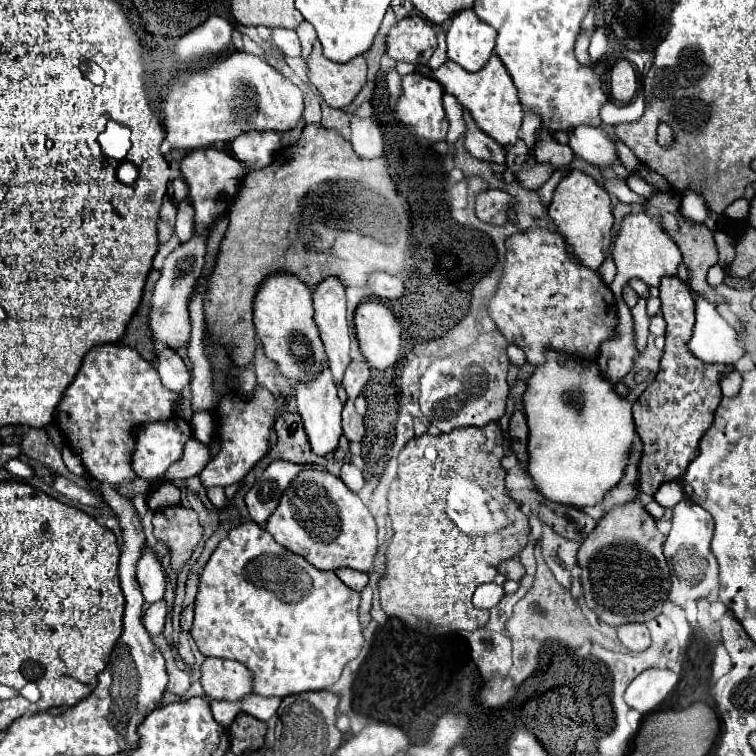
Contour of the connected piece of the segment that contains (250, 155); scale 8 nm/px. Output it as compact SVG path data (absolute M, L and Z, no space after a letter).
M245 132L231 144L233 156L241 162L245 172L261 170L273 162L275 150L281 146L279 132Z

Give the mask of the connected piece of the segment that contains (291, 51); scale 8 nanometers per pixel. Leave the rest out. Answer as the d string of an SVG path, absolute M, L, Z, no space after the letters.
M275 28L271 36L273 36L275 46L277 46L285 56L299 56L299 52L301 52L301 44L299 44L299 38L297 38L295 30Z

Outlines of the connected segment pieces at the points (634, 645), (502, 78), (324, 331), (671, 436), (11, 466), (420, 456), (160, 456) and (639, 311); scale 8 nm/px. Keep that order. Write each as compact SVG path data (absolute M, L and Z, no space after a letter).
M623 624L617 628L617 636L619 636L621 644L633 652L641 652L641 650L649 648L649 644L651 644L649 630L645 624Z
M497 54L489 58L489 62L477 74L465 72L459 64L447 60L433 72L433 78L443 86L445 92L453 94L463 108L467 108L477 122L477 126L497 140L501 146L511 146L517 142L517 132L523 120L523 108L517 96L517 88L513 88L513 80L509 80L509 72L505 72L505 64L497 60Z
M335 276L325 278L313 292L313 304L315 304L315 324L317 324L317 328L321 332L321 340L325 344L333 380L337 386L341 386L343 372L345 372L347 364L351 362L351 358L349 358L349 328L347 328L347 318L345 318L347 298L345 298L345 286L341 284L341 280Z
M677 276L661 280L661 310L667 322L667 342L665 354L661 358L661 370L655 376L655 382L639 396L633 406L633 418L637 420L637 434L643 440L643 456L639 464L641 488L647 494L667 482L683 476L687 464L697 458L699 440L709 430L713 422L713 412L719 406L723 394L719 388L719 378L723 372L733 370L731 366L705 364L699 362L687 350L687 340L691 338L695 324L695 304L689 296L689 286Z
M9 460L7 464L5 464L5 468L11 472L11 474L15 474L15 476L19 476L19 478L33 478L35 476L35 470L27 464L27 462L23 462L23 460Z
M489 422L481 428L455 428L449 434L441 434L441 436L419 436L413 438L405 444L405 448L399 454L399 470L397 470L397 478L391 482L389 486L389 518L393 524L393 538L391 544L387 548L387 576L381 580L379 590L381 590L381 606L389 616L395 616L399 620L403 620L405 624L409 624L411 628L417 628L419 632L429 632L429 634L451 634L457 630L467 630L473 632L477 628L483 628L489 620L489 610L479 610L473 606L471 596L475 592L475 588L483 582L493 582L495 574L497 574L497 566L513 556L517 556L525 546L527 546L527 538L529 538L529 522L527 516L519 510L517 504L513 504L513 500L507 496L507 490L503 486L503 478L505 478L505 470L501 468L501 458L503 458L503 432L499 428L497 422Z
M179 416L169 422L151 422L135 432L133 470L137 476L155 482L181 458L183 446L193 438L191 424Z
M641 298L639 304L635 308L631 308L631 314L633 314L633 320L635 320L635 336L637 336L639 352L645 348L647 336L649 336L649 316L647 316L647 310L645 310L645 302L647 300Z

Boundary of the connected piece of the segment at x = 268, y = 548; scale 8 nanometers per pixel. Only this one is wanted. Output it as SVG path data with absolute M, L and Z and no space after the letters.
M243 522L241 526L233 528L229 532L227 538L223 538L219 542L219 546L215 548L215 552L211 554L209 562L205 564L203 572L201 572L201 584L199 584L199 592L195 598L195 620L193 620L193 628L191 628L191 638L195 640L199 652L203 656L215 656L215 658L227 658L227 660L237 660L243 662L251 674L253 674L253 692L255 694L263 694L263 696L289 696L289 694L299 694L299 692L309 692L309 690L327 690L329 686L333 686L345 664L351 662L353 658L357 658L357 654L363 648L363 632L361 632L361 624L359 624L359 616L357 616L357 608L359 608L359 594L351 588L347 588L335 572L323 572L317 570L315 566L311 566L307 560L303 560L303 556L291 554L287 552L283 546L279 546L273 536L263 530L259 524L255 522Z

